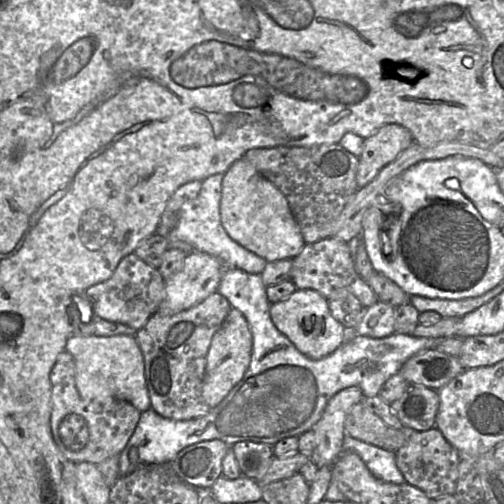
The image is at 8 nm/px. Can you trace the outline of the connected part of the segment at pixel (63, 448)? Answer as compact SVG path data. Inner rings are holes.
M63 351L51 370L51 431L54 441L63 455L75 462L98 464L119 455L126 447L139 422L141 412L125 400L88 402L81 398L75 382L73 356Z

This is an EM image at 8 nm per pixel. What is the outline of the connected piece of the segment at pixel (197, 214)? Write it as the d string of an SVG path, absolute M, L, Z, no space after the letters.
M215 174L202 181L197 197L180 209L176 227L168 235L170 240L179 240L192 246L193 252L206 253L219 259L225 268L240 269L250 274L261 274L267 261L234 241L221 224L220 202L224 174Z

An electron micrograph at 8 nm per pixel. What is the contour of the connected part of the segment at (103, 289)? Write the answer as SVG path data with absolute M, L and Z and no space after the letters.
M133 252L122 258L107 280L87 288L84 294L86 297L78 297L78 299L89 308L91 304L93 312L100 318L139 330L163 302L165 281L158 269L148 265Z

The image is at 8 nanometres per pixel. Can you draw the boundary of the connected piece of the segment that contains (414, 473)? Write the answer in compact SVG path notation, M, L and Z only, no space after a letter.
M436 426L427 431L412 432L406 443L395 452L395 460L406 483L421 489L430 499L455 494L460 453Z

